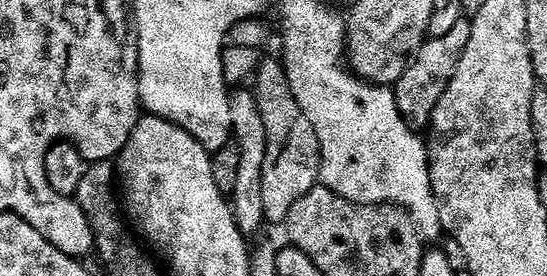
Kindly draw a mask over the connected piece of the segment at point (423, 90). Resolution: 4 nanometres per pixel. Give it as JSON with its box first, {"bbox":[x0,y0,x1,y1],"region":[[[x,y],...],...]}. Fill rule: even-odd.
{"bbox":[395,18,472,130],"region":[[[462,18],[443,37],[426,39],[425,45],[414,56],[413,61],[407,66],[403,78],[399,78],[395,85],[397,105],[401,117],[408,122],[414,130],[425,130],[430,127],[433,111],[443,98],[455,70],[459,66],[459,58],[463,58],[463,50],[467,50],[467,42],[471,39],[472,19]]]}

